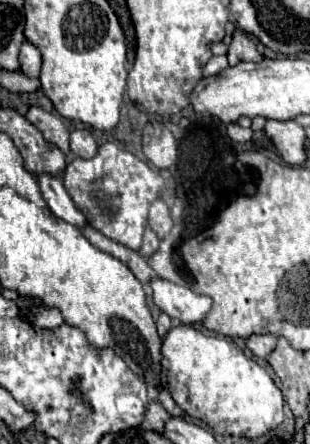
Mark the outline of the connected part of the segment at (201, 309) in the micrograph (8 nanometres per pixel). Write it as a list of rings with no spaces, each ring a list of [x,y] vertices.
[[[163,278],[151,280],[153,302],[179,324],[195,324],[205,318],[211,308],[209,296],[197,296],[189,286],[179,286]]]

